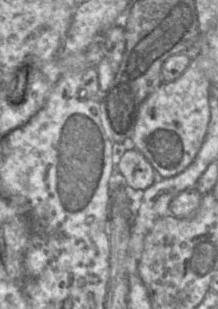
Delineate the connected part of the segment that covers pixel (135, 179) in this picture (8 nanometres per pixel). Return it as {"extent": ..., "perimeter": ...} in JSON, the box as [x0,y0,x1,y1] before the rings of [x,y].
{"extent":[115,148,155,190],"perimeter":[[[136,148],[125,151],[115,167],[134,190],[145,190],[155,182],[154,167]]]}

